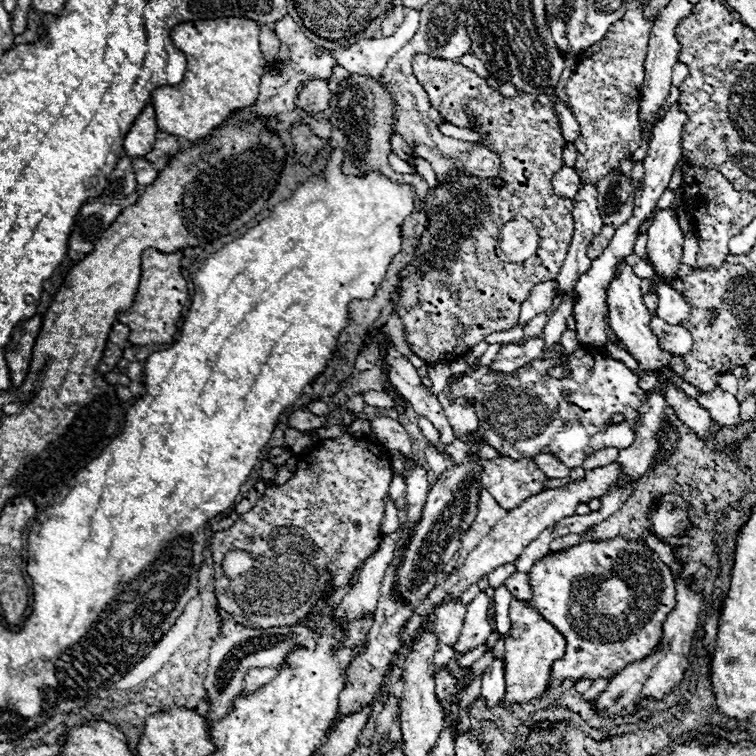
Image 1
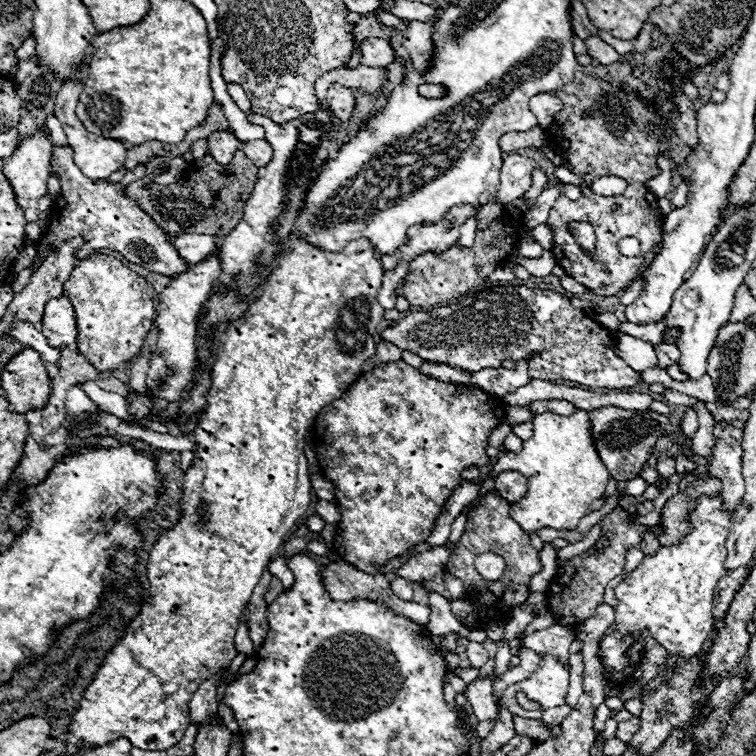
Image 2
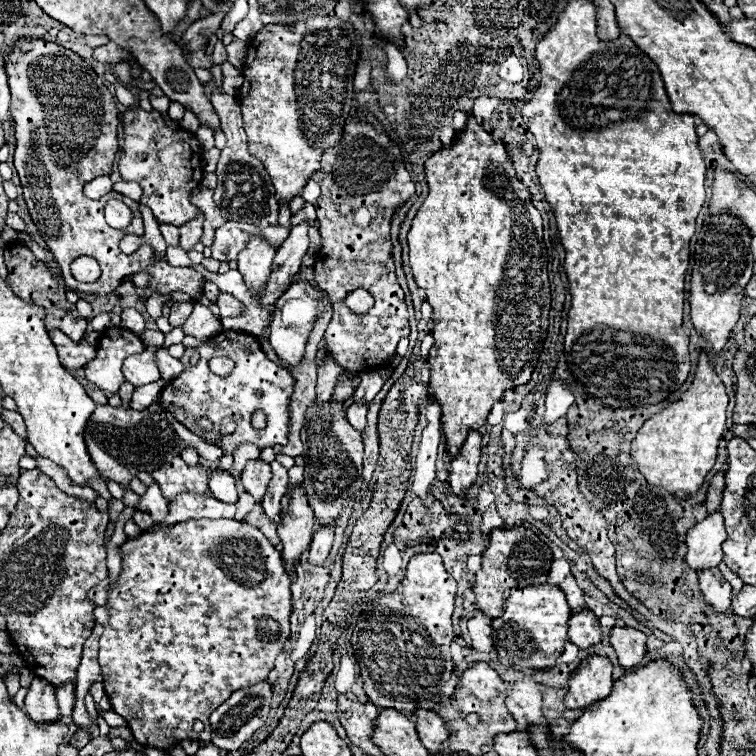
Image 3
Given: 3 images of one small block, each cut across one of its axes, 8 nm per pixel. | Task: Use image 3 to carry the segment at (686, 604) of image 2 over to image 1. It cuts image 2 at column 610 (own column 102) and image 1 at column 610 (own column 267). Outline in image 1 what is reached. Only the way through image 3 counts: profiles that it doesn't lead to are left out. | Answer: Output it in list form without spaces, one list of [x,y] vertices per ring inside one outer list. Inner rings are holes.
[[[624,536],[608,540],[586,540],[576,546],[568,546],[560,552],[552,552],[542,560],[536,560],[528,572],[532,598],[528,606],[548,620],[566,638],[566,650],[560,660],[552,664],[552,682],[584,682],[594,678],[612,678],[632,662],[644,660],[660,648],[662,624],[676,608],[674,600],[674,576],[670,568],[652,552],[644,542],[628,540]]]

